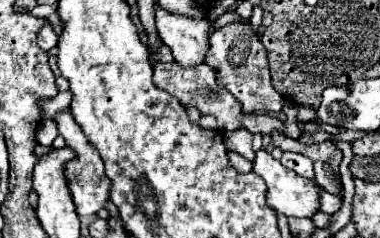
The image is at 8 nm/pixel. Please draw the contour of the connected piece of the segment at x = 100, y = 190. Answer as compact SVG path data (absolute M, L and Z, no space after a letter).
M70 110L58 112L54 116L54 122L58 126L60 136L64 136L66 146L70 146L72 150L76 150L76 154L78 154L66 166L66 178L70 182L70 190L72 190L72 198L74 198L74 204L76 204L76 212L78 212L78 216L96 214L104 206L104 202L110 198L110 180L104 176L104 164L102 164L98 152L94 148L90 148L90 142L82 134L82 128L76 124L74 116L70 114Z

